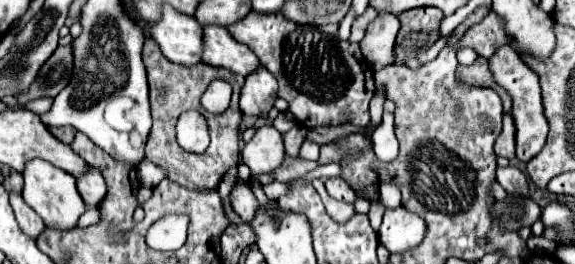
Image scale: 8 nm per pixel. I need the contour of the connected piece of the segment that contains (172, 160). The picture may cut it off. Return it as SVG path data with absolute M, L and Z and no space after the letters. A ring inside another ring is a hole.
M152 37L146 39L142 57L144 57L146 71L148 71L150 107L152 107L152 121L154 121L152 131L148 135L148 143L146 143L146 159L156 163L156 165L162 165L168 171L168 179L178 181L180 185L186 185L188 189L196 189L196 187L216 189L218 183L220 183L220 177L230 167L238 165L238 161L240 161L240 121L242 121L242 113L238 109L238 97L240 97L240 89L244 85L244 77L238 77L236 73L230 73L228 69L214 69L212 65L206 65L206 63L198 63L198 65L192 65L192 67L172 63L162 55L158 43ZM214 79L222 79L222 81L228 81L232 85L230 107L220 115L208 113L200 105L202 93L206 91L206 87ZM184 97L186 97L186 103L184 103ZM190 109L206 113L208 127L210 127L210 137L212 137L210 157L196 155L196 153L186 153L176 141L176 121L178 121L180 113L190 111Z

